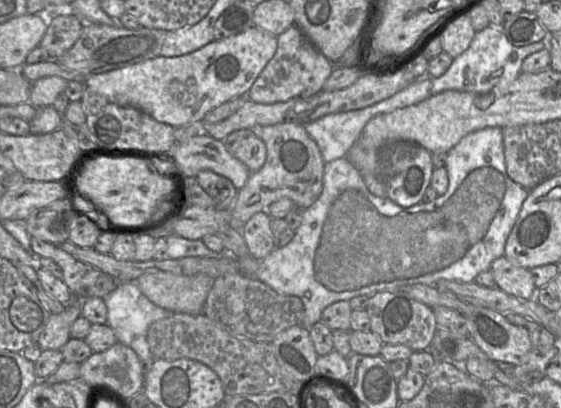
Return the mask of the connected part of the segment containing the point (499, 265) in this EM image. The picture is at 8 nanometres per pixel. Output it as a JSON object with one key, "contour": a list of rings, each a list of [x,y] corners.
{"contour":[[[502,256],[492,262],[490,270],[496,286],[502,291],[521,299],[530,299],[535,296],[537,287],[530,269],[519,266],[506,256]]]}

